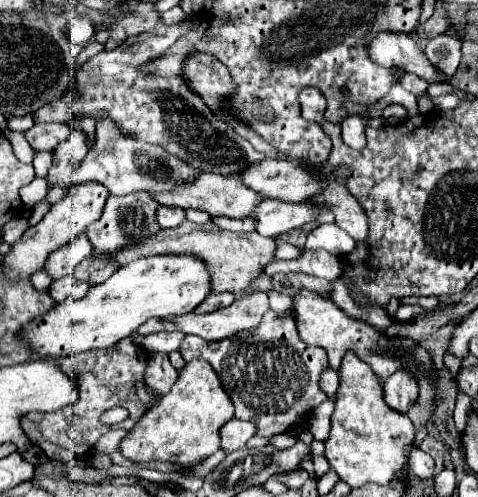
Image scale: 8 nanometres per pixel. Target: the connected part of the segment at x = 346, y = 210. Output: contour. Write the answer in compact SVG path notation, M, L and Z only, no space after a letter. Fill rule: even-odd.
M328 187L318 203L328 203L332 207L332 213L336 217L336 225L344 229L354 241L366 241L368 239L368 217L364 207L354 199L354 195L344 187Z

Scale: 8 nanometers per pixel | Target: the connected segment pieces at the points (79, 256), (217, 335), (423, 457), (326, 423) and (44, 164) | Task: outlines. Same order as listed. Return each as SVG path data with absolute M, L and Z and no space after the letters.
M86 233L76 235L74 239L70 239L70 243L58 247L56 251L50 253L44 269L52 275L52 279L60 279L66 275L72 275L76 265L88 257L92 253L92 245L86 237Z
M252 291L242 295L242 299L238 297L230 307L218 309L214 313L206 313L206 315L198 315L198 313L188 313L188 315L180 315L180 317L168 317L168 319L150 319L146 321L138 333L146 335L146 333L158 333L158 331L182 331L186 335L198 335L206 341L222 341L226 337L234 337L244 329L256 329L264 317L264 313L268 311L268 295L260 293L260 291Z
M414 447L410 453L408 453L408 463L412 463L412 473L422 479L422 481L428 481L434 477L434 461L428 453L420 451L418 447Z
M336 395L328 397L320 407L316 407L316 411L312 413L312 421L310 421L310 433L314 437L314 441L326 441L330 435L330 415L334 413L334 403L336 403Z
M38 151L36 159L34 159L36 177L46 177L50 165L52 165L52 151Z

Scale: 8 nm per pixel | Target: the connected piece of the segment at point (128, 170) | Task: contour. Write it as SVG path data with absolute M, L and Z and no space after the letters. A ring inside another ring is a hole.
M106 115L96 117L96 141L88 155L82 159L80 167L74 171L72 181L100 181L112 195L128 195L134 191L150 191L150 193L166 193L174 191L178 185L188 183L200 175L200 169L188 165L186 161L170 155L164 147L156 147L152 143L140 141L136 137L128 137L116 127L116 123Z

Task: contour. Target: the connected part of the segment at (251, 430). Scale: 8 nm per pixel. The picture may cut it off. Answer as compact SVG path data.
M230 419L222 429L220 429L220 439L222 447L226 451L236 451L246 445L250 437L256 435L256 425L250 421L240 421L240 419Z

